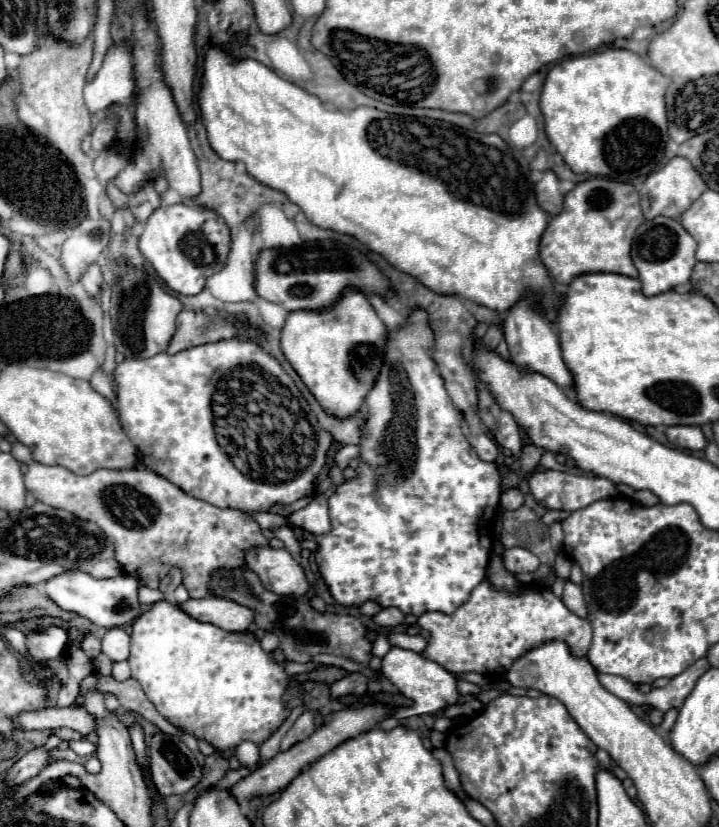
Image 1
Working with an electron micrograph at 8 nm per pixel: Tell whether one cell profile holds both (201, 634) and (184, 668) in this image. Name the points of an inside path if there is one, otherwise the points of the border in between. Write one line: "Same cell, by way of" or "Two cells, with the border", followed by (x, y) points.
Same cell, by way of (205, 645)

